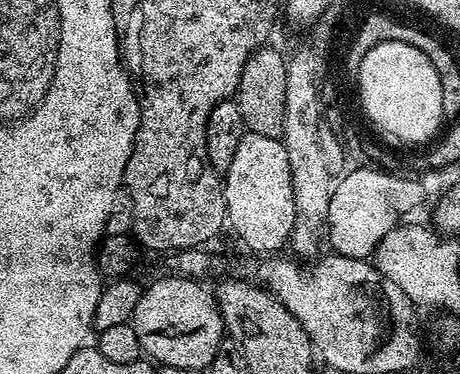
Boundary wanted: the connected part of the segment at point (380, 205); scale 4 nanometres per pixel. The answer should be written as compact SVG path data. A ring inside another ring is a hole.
M377 166L346 171L342 180L333 185L331 206L327 221L327 244L334 253L347 258L361 259L372 257L377 251L383 234L397 227L406 219L412 208L421 204L421 184L417 178L398 179L390 171Z

